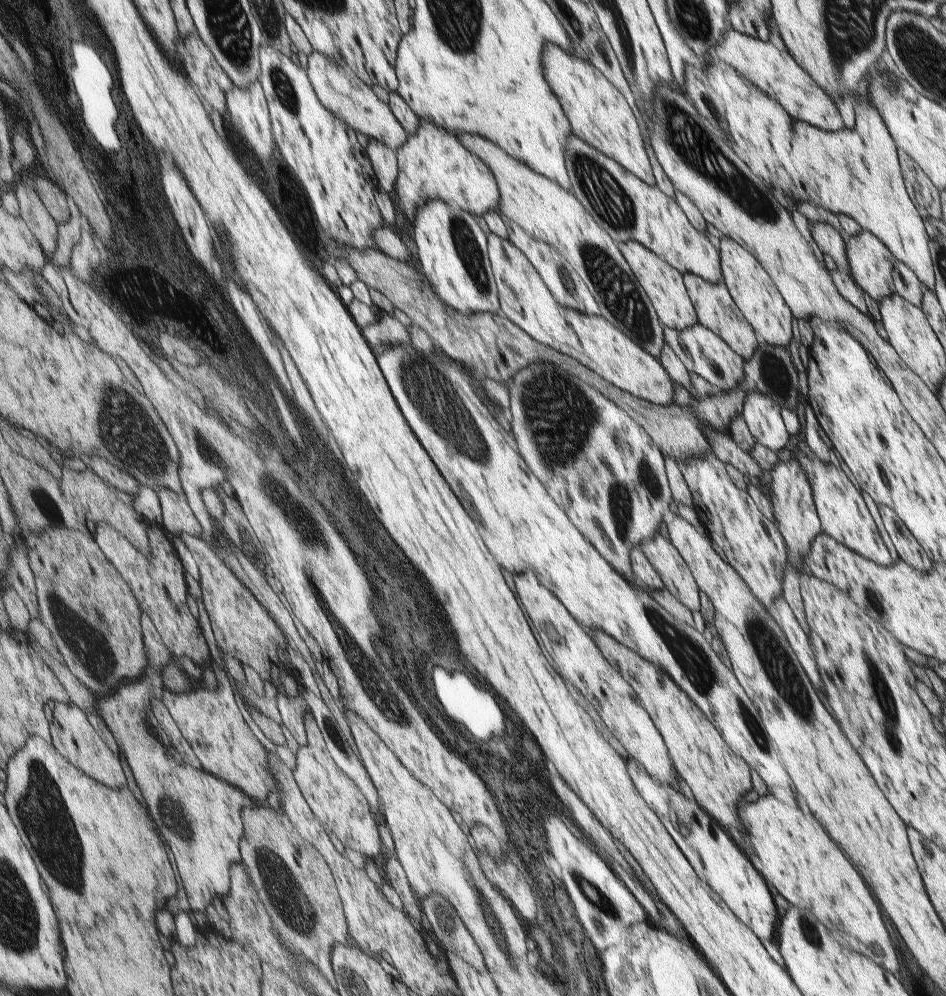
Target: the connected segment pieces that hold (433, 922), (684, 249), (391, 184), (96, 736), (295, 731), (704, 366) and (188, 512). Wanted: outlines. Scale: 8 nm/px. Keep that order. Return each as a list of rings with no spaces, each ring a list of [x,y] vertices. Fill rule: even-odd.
[[[435,894],[428,895],[424,900],[423,912],[441,946],[453,951],[463,962],[481,974],[486,968],[484,960],[457,913],[449,909]]]
[[[575,135],[566,138],[564,163],[570,180],[569,191],[579,198],[579,204],[583,204],[583,208],[587,208],[599,224],[603,224],[603,228],[607,228],[607,232],[611,232],[611,236],[615,236],[613,242],[625,242],[631,238],[682,274],[700,276],[711,284],[722,280],[719,247],[707,234],[695,229],[679,205],[656,186],[639,180],[618,161],[595,150]]]
[[[369,140],[366,153],[375,165],[376,176],[379,177],[381,188],[387,193],[395,193],[398,184],[399,165],[398,154],[384,142]]]
[[[75,703],[55,705],[55,722],[51,722],[51,734],[57,750],[71,763],[86,772],[91,778],[119,790],[127,786],[127,774],[121,766],[121,758],[103,740],[89,717]]]
[[[280,692],[278,705],[282,714],[282,724],[291,732],[300,746],[306,745],[307,730],[305,730],[303,714],[309,712],[307,701],[301,696],[297,699],[290,699],[285,693]]]
[[[695,324],[682,331],[675,331],[673,329],[662,327],[662,333],[664,336],[664,342],[675,353],[675,356],[681,361],[681,364],[686,368],[689,373],[700,376],[703,380],[706,380],[711,386],[715,386],[722,393],[727,393],[737,387],[739,389],[740,381],[743,378],[744,359],[738,354],[735,354],[713,331],[707,330],[704,326]]]
[[[163,487],[158,490],[158,495],[164,514],[162,527],[169,536],[177,536],[180,532],[187,532],[196,537],[203,536],[203,526],[195,519],[195,512],[191,510],[184,493],[179,494]]]

